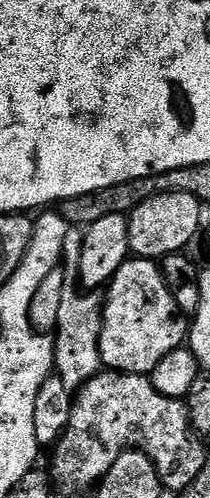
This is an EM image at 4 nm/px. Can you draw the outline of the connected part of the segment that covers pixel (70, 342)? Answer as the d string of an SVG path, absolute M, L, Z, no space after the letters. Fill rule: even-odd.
M70 227L63 240L61 252L63 290L57 327L53 334L54 363L59 365L61 383L69 392L75 392L82 388L86 381L92 379L103 368L100 341L104 322L105 296L102 291L81 291L80 275L83 238L84 229L82 227Z

